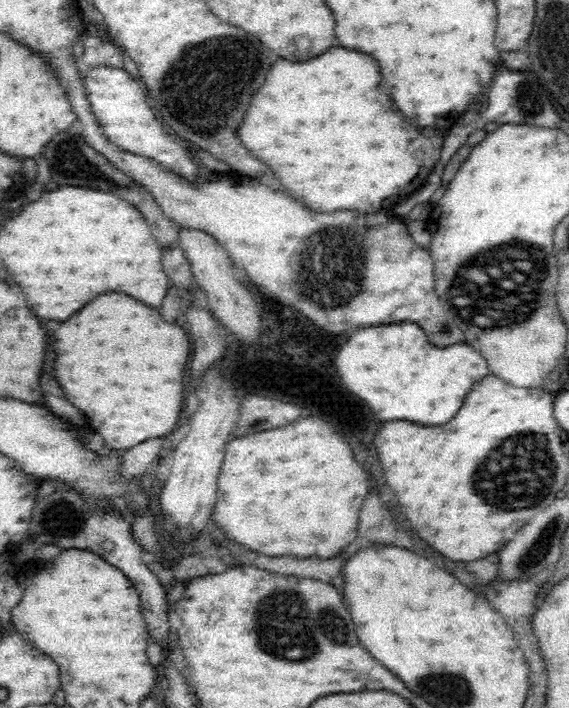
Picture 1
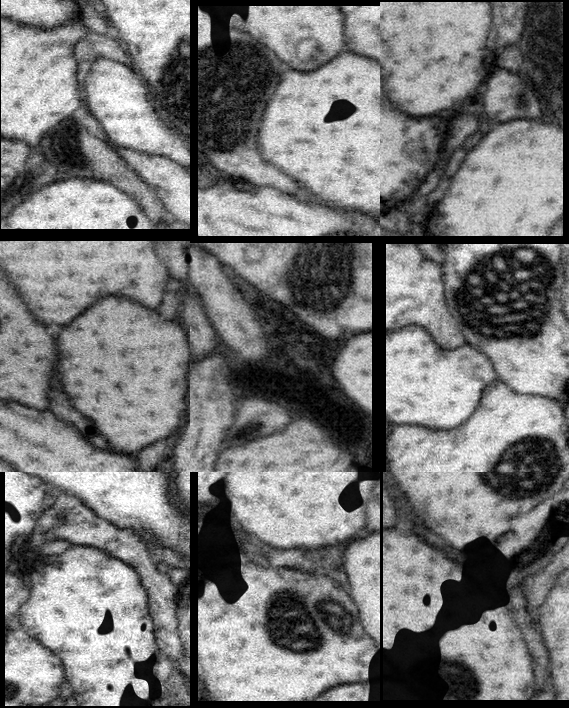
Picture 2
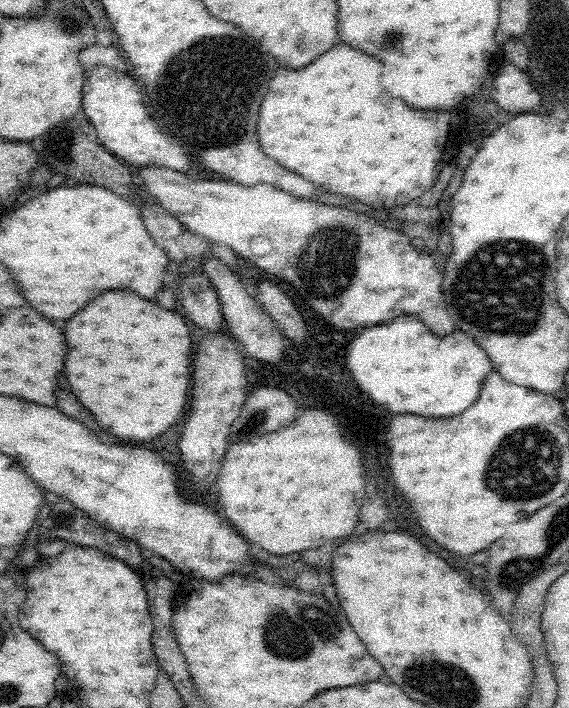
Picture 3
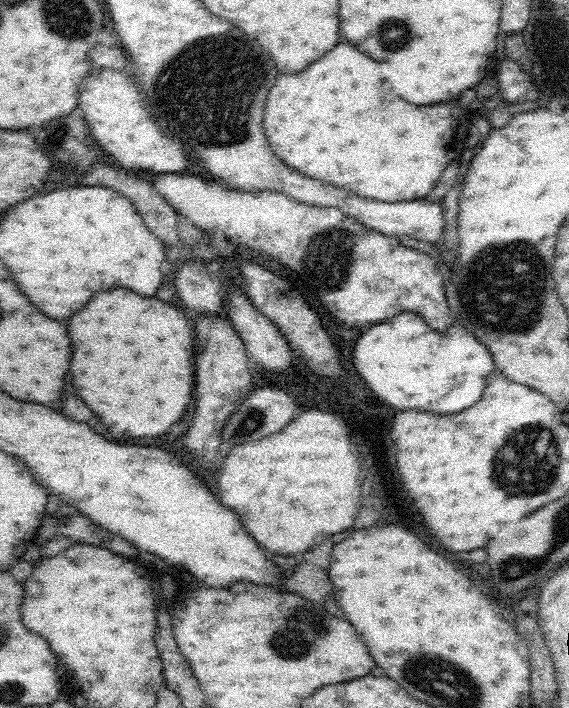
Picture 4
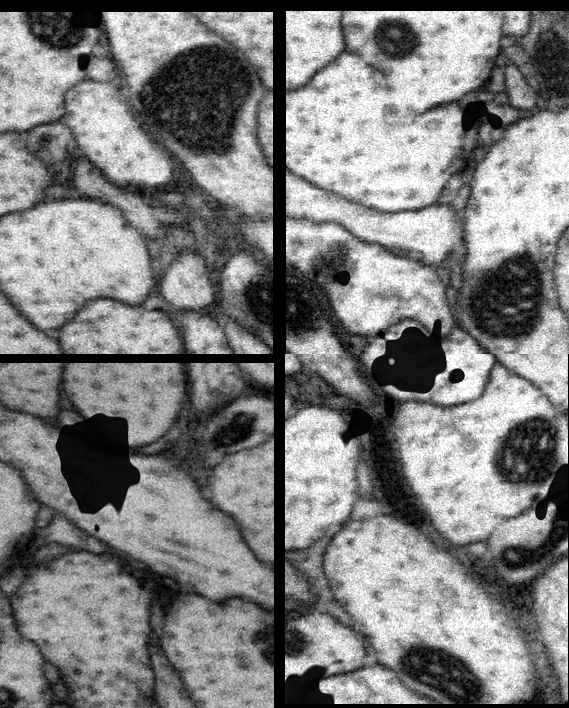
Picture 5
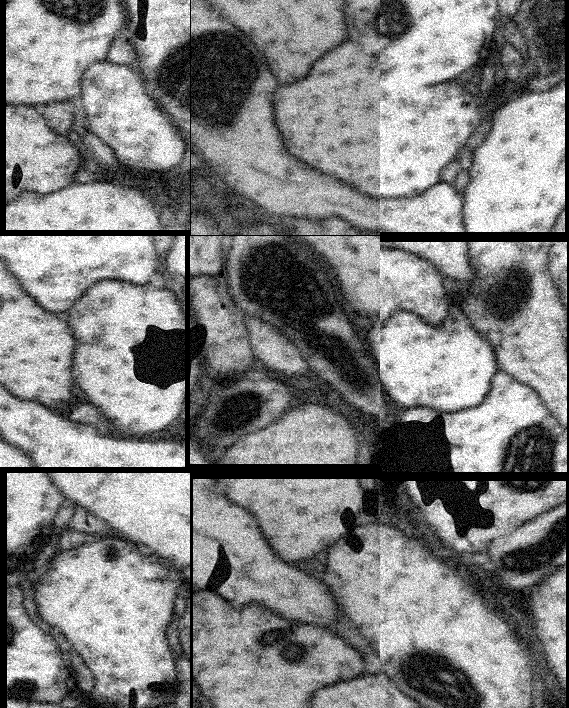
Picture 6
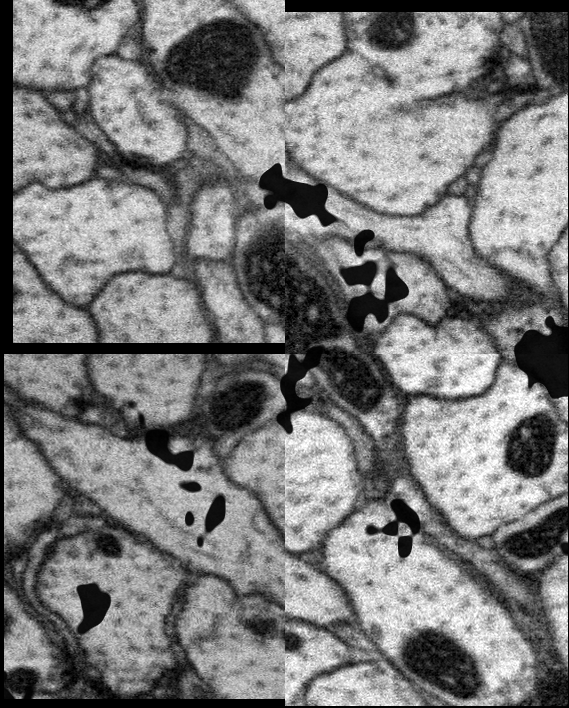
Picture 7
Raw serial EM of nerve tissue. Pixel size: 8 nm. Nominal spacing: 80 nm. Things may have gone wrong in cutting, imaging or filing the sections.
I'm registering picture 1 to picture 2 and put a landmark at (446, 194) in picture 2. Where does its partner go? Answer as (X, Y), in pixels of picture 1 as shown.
(452, 193)

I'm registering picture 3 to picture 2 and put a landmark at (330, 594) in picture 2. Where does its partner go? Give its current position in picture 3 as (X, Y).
(322, 601)

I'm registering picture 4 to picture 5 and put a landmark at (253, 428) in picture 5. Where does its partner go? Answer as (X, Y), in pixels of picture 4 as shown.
(264, 419)

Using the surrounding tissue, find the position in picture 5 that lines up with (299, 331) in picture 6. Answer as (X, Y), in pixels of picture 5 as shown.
(300, 350)

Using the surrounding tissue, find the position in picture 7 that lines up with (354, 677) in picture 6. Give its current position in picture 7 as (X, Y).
(349, 668)

